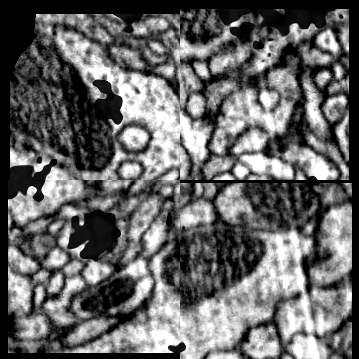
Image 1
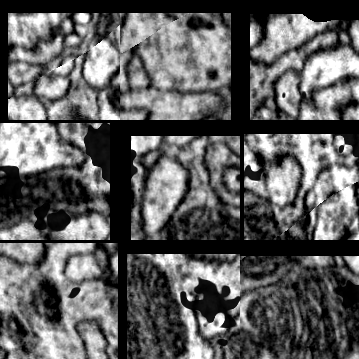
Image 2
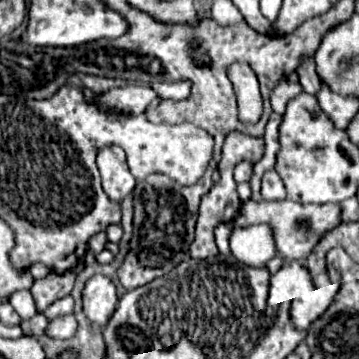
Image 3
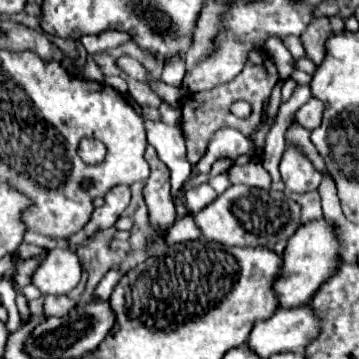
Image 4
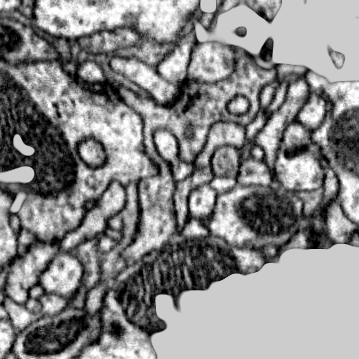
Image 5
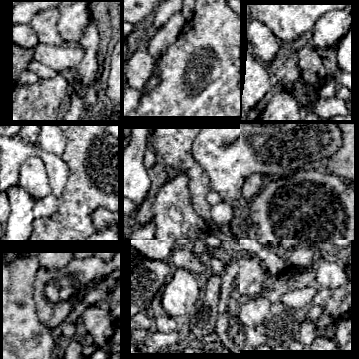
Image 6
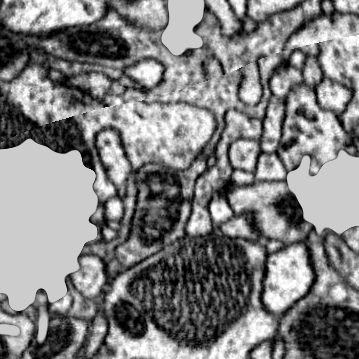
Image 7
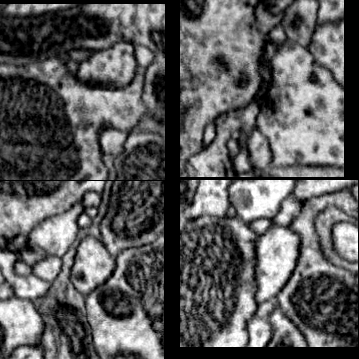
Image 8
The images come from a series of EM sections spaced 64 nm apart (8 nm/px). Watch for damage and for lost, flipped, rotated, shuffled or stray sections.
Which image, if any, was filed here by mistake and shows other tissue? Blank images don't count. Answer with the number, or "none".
6

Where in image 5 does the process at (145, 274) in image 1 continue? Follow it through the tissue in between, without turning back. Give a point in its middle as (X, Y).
(58, 340)

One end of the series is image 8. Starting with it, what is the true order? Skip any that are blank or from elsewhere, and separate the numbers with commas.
8, 2, 3, 7, 5, 4, 1

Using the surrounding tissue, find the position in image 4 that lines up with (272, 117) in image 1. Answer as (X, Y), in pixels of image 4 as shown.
(247, 127)

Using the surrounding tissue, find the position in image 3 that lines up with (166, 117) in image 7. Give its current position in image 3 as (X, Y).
(169, 139)

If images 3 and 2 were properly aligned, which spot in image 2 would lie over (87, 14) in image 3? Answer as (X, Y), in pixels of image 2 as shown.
(53, 146)

